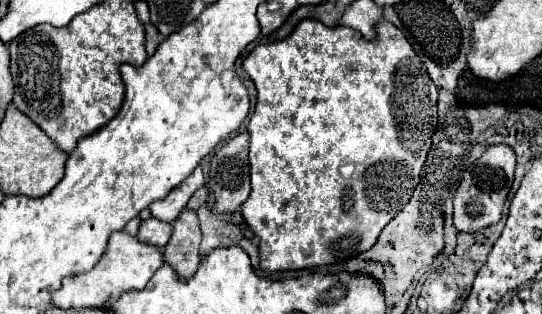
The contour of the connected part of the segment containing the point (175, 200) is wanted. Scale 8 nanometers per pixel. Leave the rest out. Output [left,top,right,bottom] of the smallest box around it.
[149,167,203,223]

